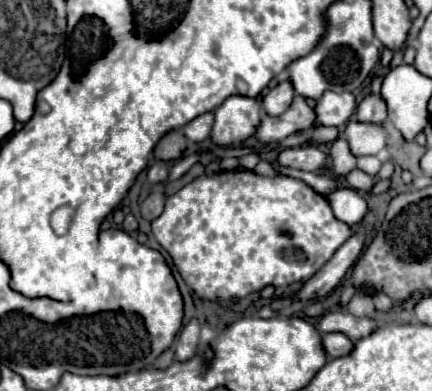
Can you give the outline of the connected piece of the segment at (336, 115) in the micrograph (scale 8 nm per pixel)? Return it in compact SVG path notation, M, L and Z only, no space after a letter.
M325 91L321 99L315 103L315 127L325 125L325 127L339 127L349 121L351 113L355 109L355 97L349 91L335 93L335 91Z

